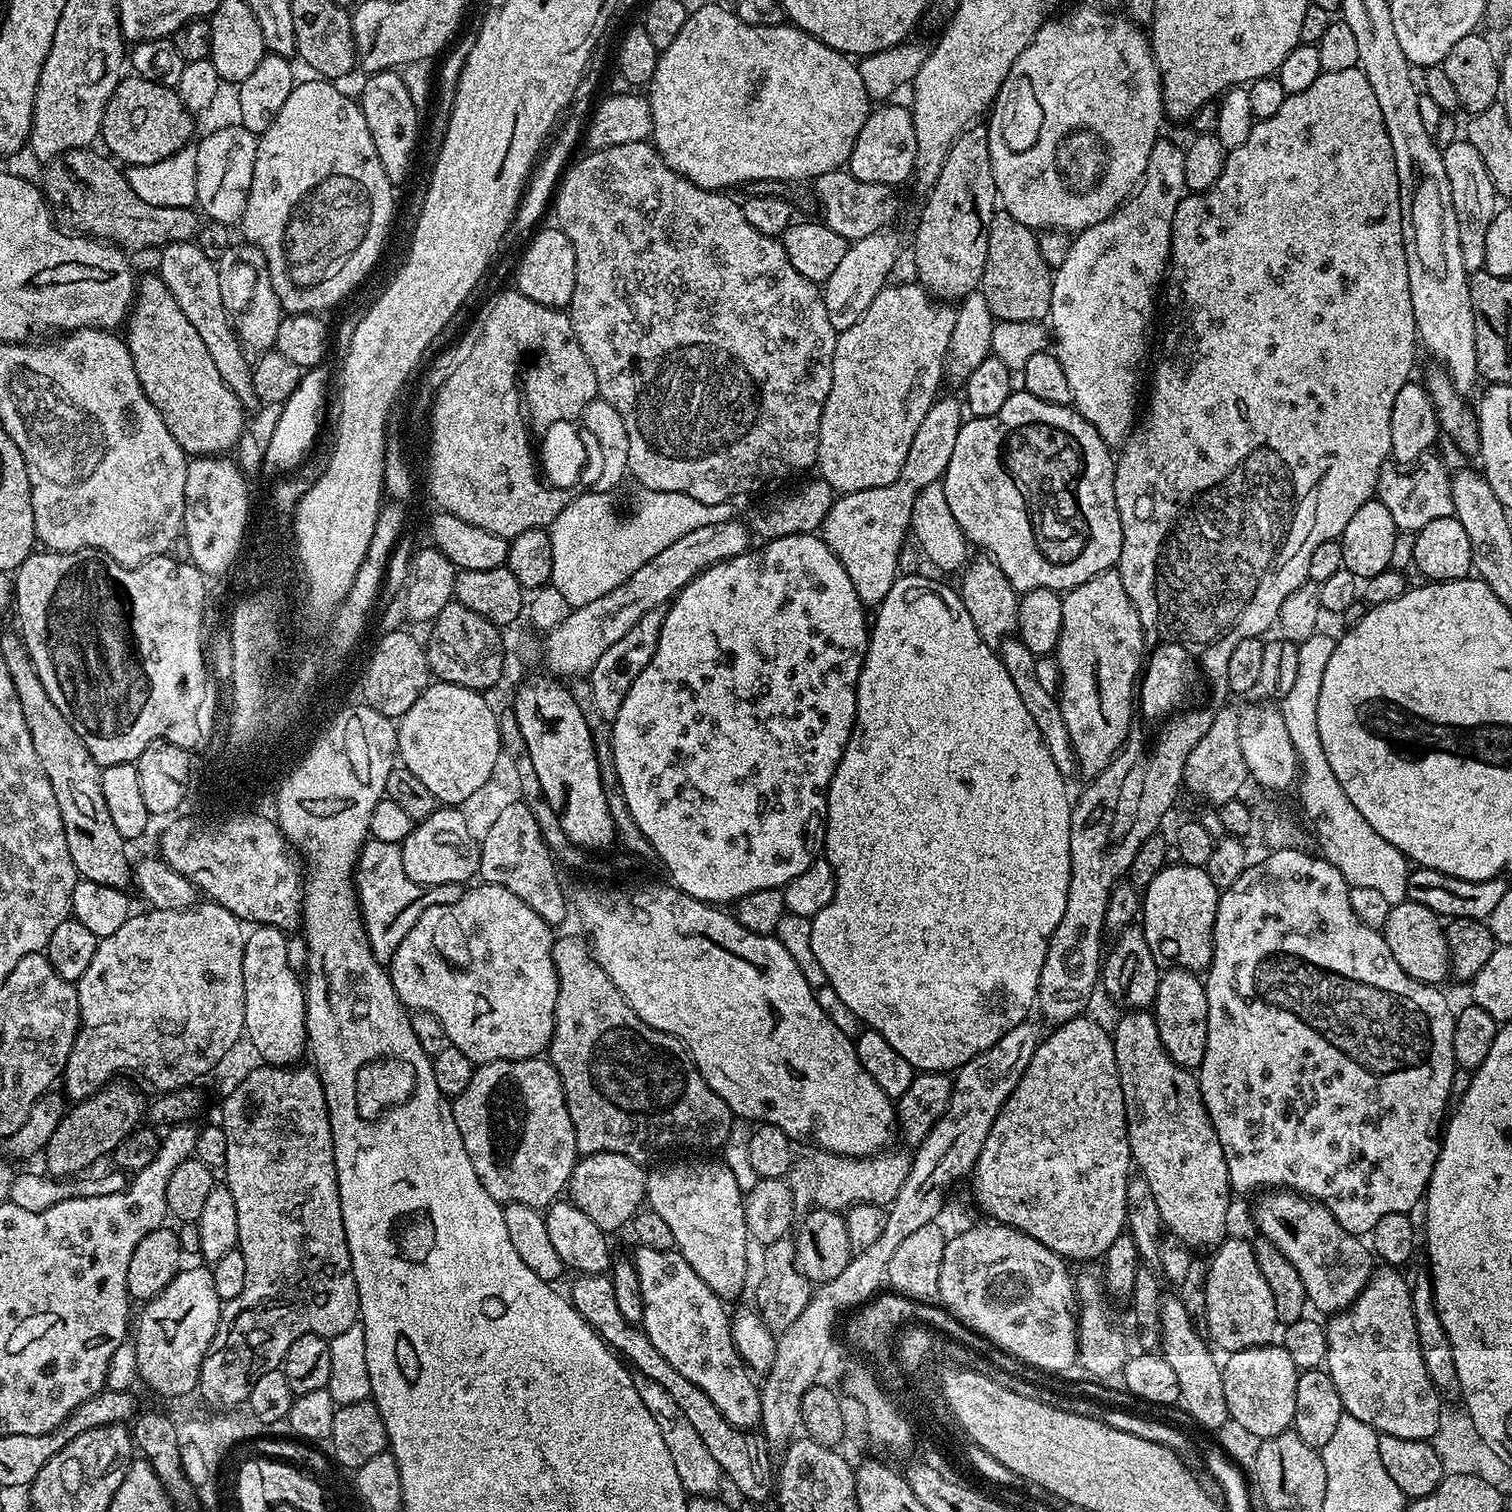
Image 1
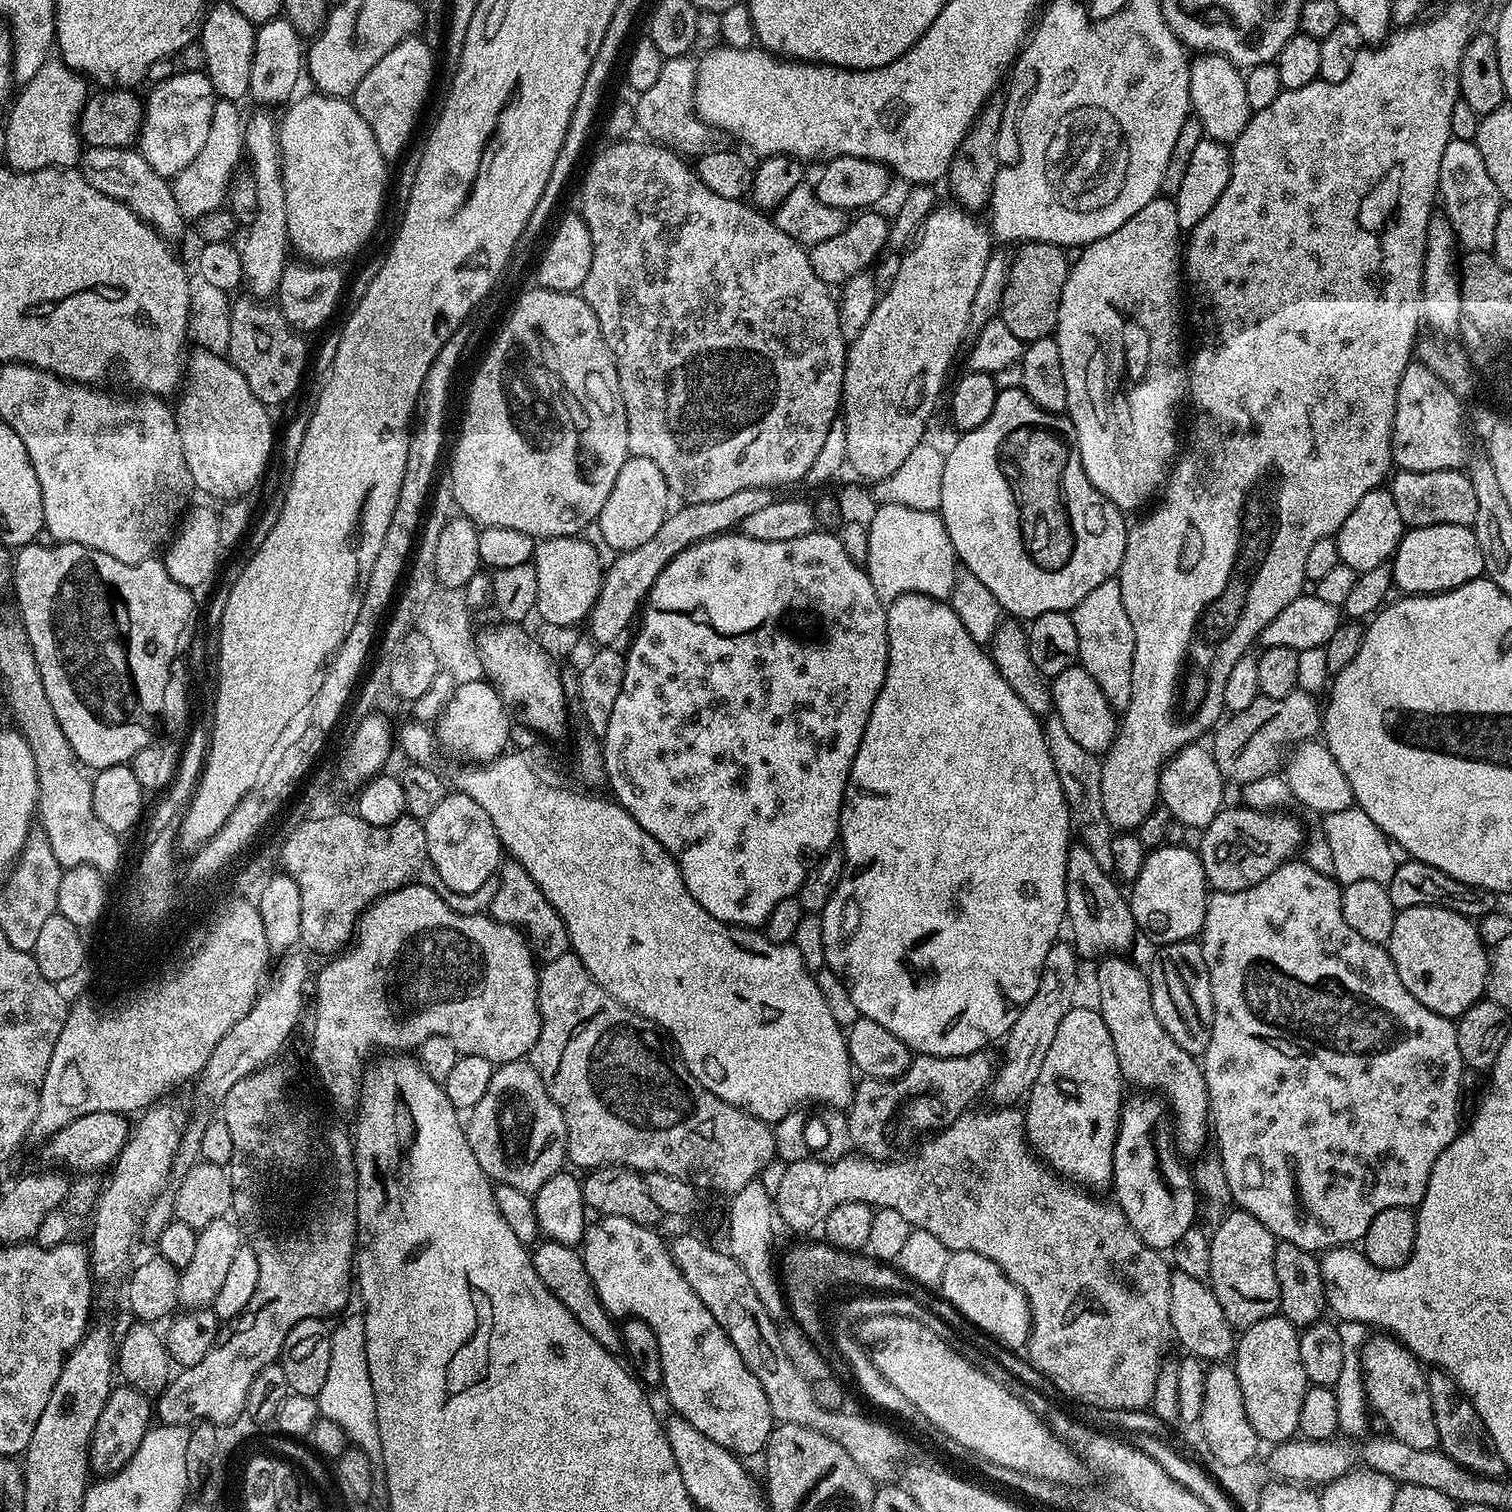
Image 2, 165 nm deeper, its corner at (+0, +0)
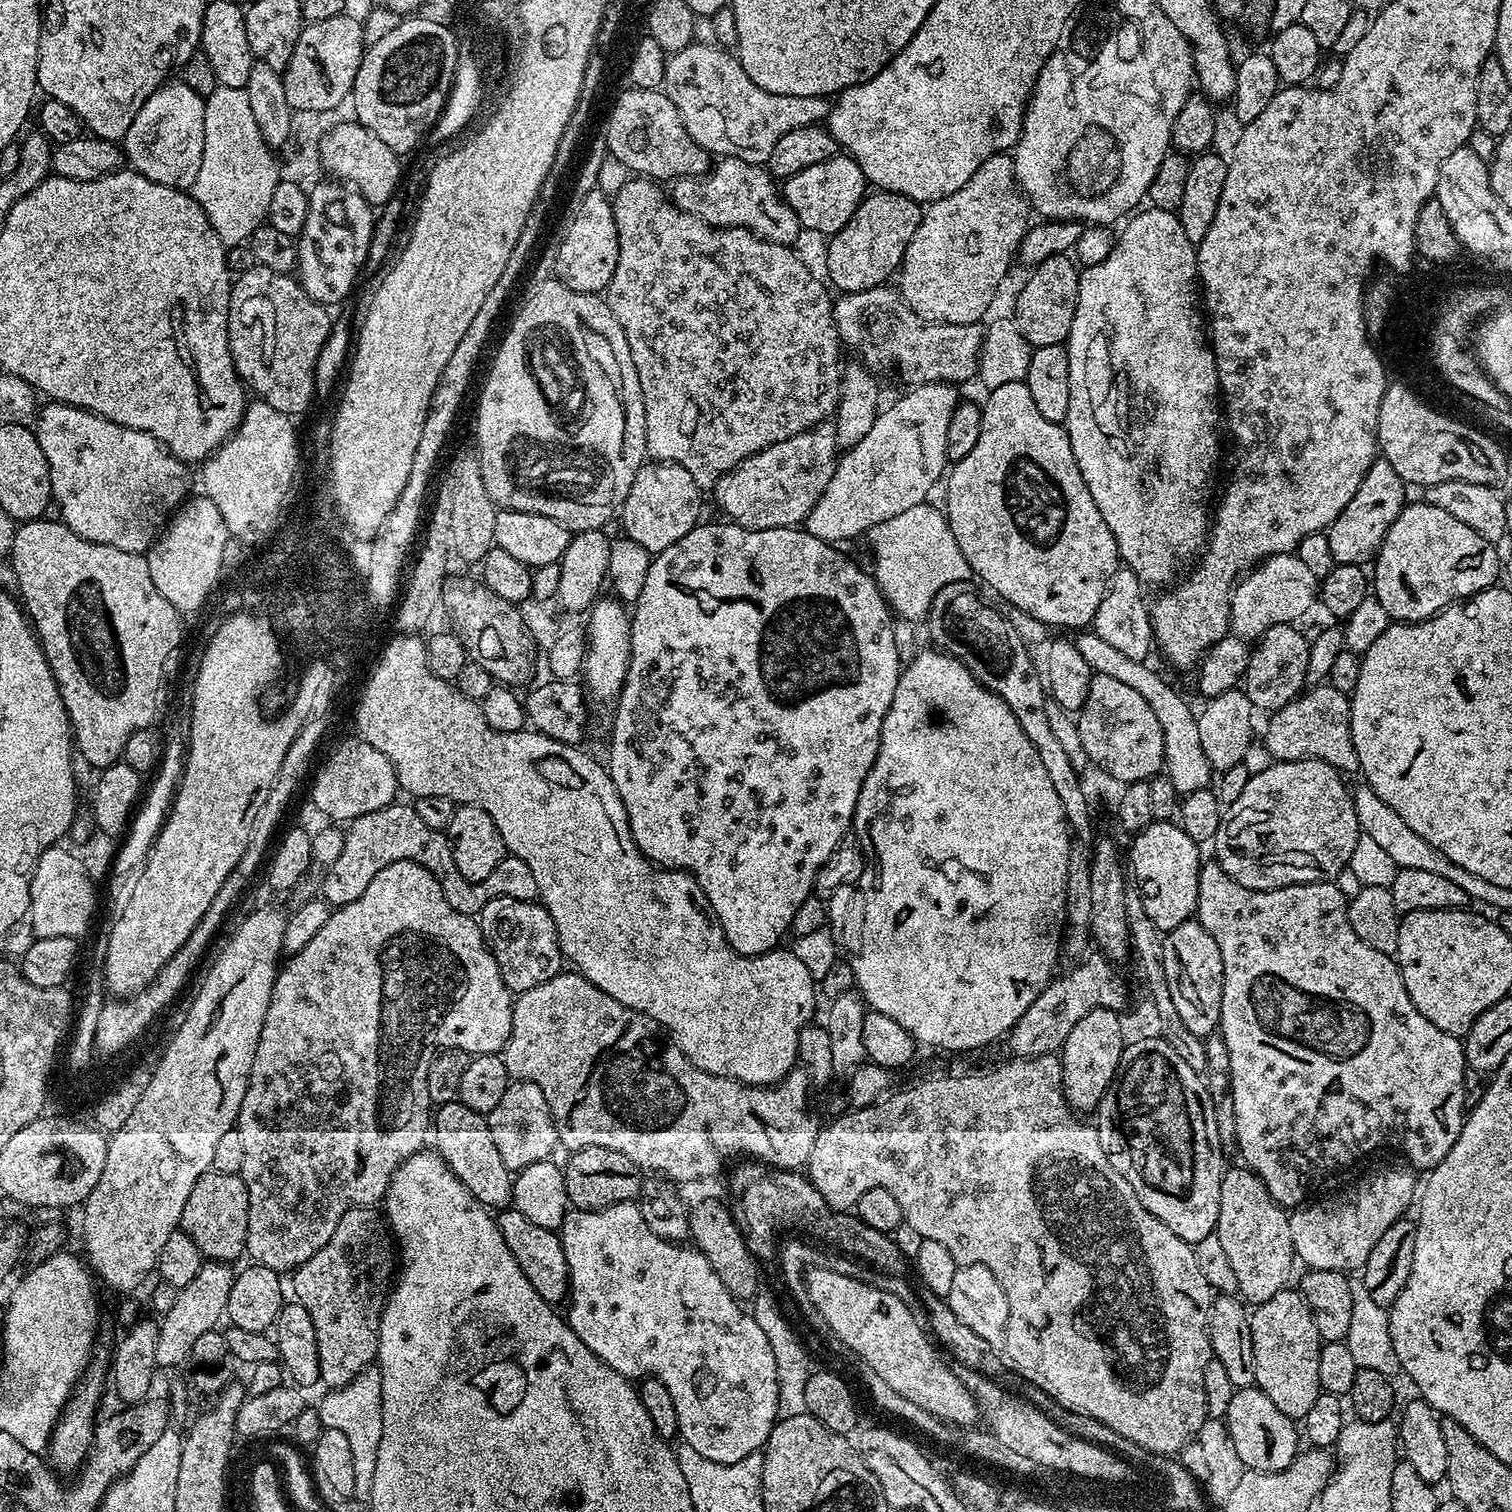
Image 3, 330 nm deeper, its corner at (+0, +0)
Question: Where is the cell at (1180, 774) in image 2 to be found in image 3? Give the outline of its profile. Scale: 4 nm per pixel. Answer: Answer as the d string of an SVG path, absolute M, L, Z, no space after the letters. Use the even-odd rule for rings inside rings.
M1082 632L1077 636L1079 637L1074 640L1076 648L1093 673L1125 683L1142 695L1154 710L1154 716L1163 730L1164 772L1171 785L1182 796L1207 787L1211 783L1211 776L1213 779L1214 769L1202 751L1195 711L1192 712L1187 702L1145 661L1127 658L1126 654L1119 653L1114 646L1107 645L1102 638L1098 638L1096 633Z

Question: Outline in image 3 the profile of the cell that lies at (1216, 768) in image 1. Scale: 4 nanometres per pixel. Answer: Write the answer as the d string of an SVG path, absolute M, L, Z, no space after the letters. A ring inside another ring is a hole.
M1329 682L1309 687L1307 691L1271 713L1268 729L1264 732L1264 748L1272 755L1273 761L1281 760L1321 760L1330 766L1340 769L1341 773L1359 773L1360 762L1358 750L1354 750L1354 738L1350 734L1350 706L1352 701L1349 693L1338 690Z

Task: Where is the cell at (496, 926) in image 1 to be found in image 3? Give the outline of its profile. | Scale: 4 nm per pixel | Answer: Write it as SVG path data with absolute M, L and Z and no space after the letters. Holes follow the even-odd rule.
M409 860L402 862L394 862L390 866L386 866L386 870L378 870L378 874L374 874L370 886L366 886L366 890L362 890L362 894L358 898L354 898L354 902L339 905L329 915L326 926L322 926L322 930L318 930L318 934L314 934L314 938L310 938L310 942L306 942L306 946L302 946L302 950L291 953L287 957L288 965L281 967L276 973L276 981L272 987L272 997L270 998L270 1006L266 1010L266 1022L262 1022L262 1034L258 1038L258 1050L254 1054L254 1066L248 1075L248 1085L246 1086L246 1094L242 1098L242 1106L240 1113L236 1119L236 1129L238 1134L242 1134L243 1143L243 1161L242 1170L239 1176L248 1191L248 1201L250 1202L250 1214L246 1222L246 1246L244 1247L247 1259L249 1261L261 1264L267 1268L272 1268L275 1272L287 1274L291 1268L307 1265L310 1258L314 1258L314 1254L318 1254L318 1250L322 1250L322 1246L326 1246L326 1242L330 1242L330 1234L334 1234L334 1226L338 1226L338 1222L342 1218L342 1214L346 1214L346 1210L354 1210L355 1208L370 1208L379 1205L384 1199L384 1195L388 1192L390 1182L394 1178L394 1174L398 1170L398 1166L402 1166L402 1162L406 1162L406 1158L410 1158L415 1152L421 1151L425 1147L424 1135L429 1135L430 1124L424 1120L412 1120L412 1108L420 1108L426 1104L428 1100L428 1091L426 1090L426 1070L430 1066L433 1056L440 1051L441 1048L457 1048L469 1054L500 1054L503 1053L506 1042L510 1038L510 1026L512 1025L512 1005L514 1003L514 993L506 986L506 982L502 982L502 974L496 959L490 954L490 950L486 946L486 942L480 933L480 925L475 919L466 914L462 914L458 910L454 910L450 906L450 902L446 902L444 891L440 889L440 884L434 878L434 874L430 874L430 870L426 870L422 866L418 866Z

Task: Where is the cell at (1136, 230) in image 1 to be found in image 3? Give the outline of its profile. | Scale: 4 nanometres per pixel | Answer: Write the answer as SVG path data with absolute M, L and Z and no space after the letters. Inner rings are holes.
M1148 206L1137 211L1124 226L1124 229L1119 229L1116 245L1114 250L1110 250L1110 255L1103 262L1084 268L1080 273L1078 306L1074 310L1074 322L1070 326L1066 341L1070 358L1070 410L1066 427L1070 446L1074 450L1074 462L1078 462L1078 470L1082 474L1082 482L1086 482L1086 490L1090 490L1094 506L1098 506L1098 514L1102 514L1106 526L1110 526L1110 534L1114 534L1114 542L1118 542L1121 561L1139 578L1141 585L1168 586L1177 579L1176 564L1190 559L1191 556L1196 558L1201 555L1210 531L1208 479L1212 476L1216 455L1220 452L1220 432L1216 427L1219 424L1221 427L1222 424L1222 408L1218 403L1216 356L1212 353L1206 320L1198 303L1196 245L1190 242L1190 238L1186 238L1186 230L1182 230L1179 215Z

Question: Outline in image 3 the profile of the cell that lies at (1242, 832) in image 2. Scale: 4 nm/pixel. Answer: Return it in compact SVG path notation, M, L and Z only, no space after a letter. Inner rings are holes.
M1281 760L1269 765L1269 768L1249 775L1242 798L1227 805L1221 815L1218 834L1210 841L1210 848L1216 851L1215 863L1220 864L1234 882L1259 892L1295 884L1335 881L1336 876L1348 867L1350 854L1354 854L1354 846L1358 846L1362 834L1352 793L1349 785L1344 785L1345 777L1340 769L1321 760Z

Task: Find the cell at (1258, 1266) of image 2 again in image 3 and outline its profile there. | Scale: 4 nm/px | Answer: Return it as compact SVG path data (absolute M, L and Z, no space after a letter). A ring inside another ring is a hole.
M1229 1167L1220 1179L1220 1205L1214 1234L1226 1249L1234 1278L1238 1278L1236 1292L1249 1305L1255 1306L1289 1287L1288 1275L1294 1265L1294 1253L1289 1213L1248 1167L1239 1167Z

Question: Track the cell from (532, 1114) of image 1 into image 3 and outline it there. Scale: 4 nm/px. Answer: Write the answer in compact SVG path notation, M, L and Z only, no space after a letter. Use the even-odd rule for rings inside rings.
M518 1080L509 1083L506 1094L502 1094L498 1106L487 1113L488 1125L490 1126L490 1135L494 1138L494 1147L498 1149L498 1154L502 1154L502 1162L513 1170L519 1170L526 1166L534 1166L534 1162L542 1162L553 1155L552 1151L558 1148L556 1128L554 1118L550 1114L550 1106L546 1106L546 1098L534 1082Z

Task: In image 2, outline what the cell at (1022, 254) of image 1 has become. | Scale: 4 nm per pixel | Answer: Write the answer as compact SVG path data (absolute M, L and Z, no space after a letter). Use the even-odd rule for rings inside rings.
M1024 242L1011 257L1008 285L1002 294L998 317L1015 338L1023 342L1052 336L1058 322L1058 306L1062 302L1062 286L1066 286L1069 263L1058 244Z

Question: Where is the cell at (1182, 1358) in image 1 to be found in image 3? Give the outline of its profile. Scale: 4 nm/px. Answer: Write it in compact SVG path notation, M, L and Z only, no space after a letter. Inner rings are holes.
M1237 1388L1230 1398L1230 1408L1223 1418L1226 1425L1227 1443L1236 1452L1236 1459L1253 1472L1277 1472L1286 1470L1301 1451L1302 1436L1297 1421L1290 1419L1260 1388Z

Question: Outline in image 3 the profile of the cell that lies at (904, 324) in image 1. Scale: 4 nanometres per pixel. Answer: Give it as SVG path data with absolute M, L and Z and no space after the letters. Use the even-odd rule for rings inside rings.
M997 154L986 158L982 166L962 186L941 200L931 201L923 209L918 230L906 246L906 254L898 269L898 291L914 314L935 324L968 324L982 321L986 306L993 297L998 282L1014 264L1014 257L1030 227L1030 205L1016 186L1012 157Z

